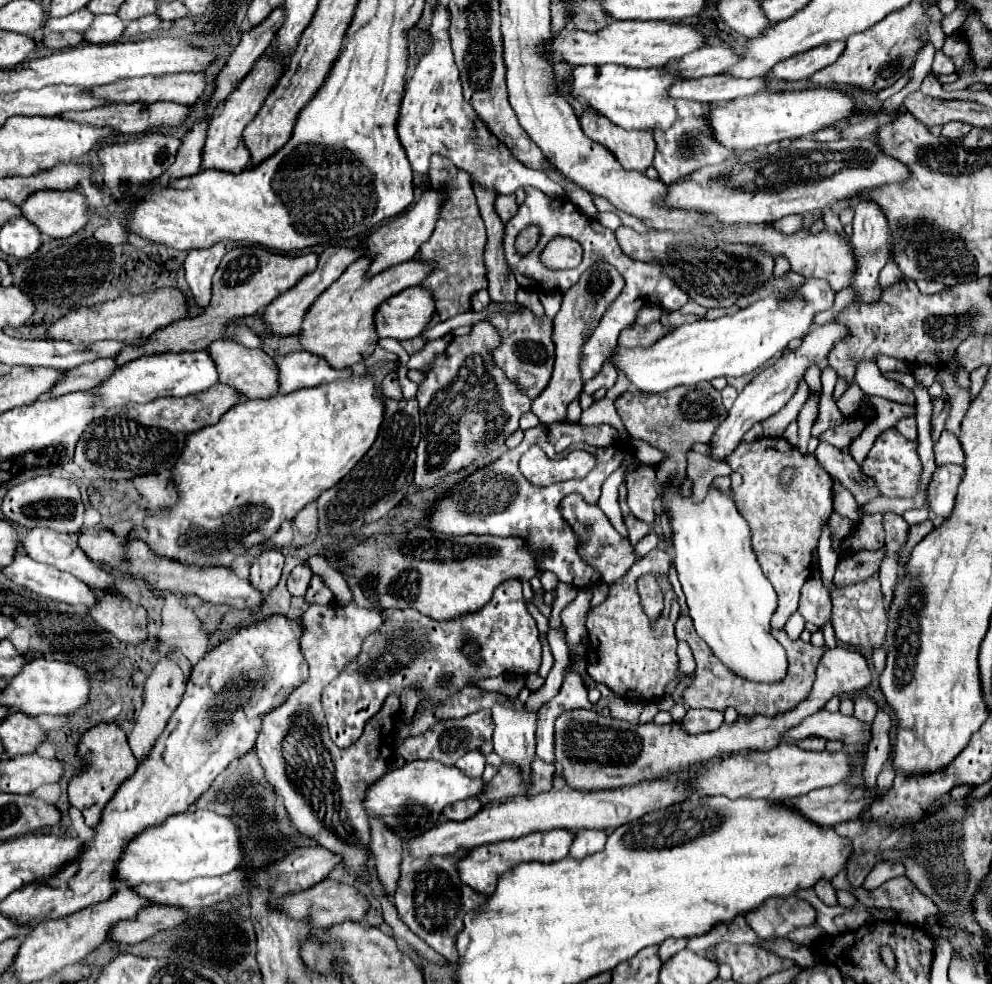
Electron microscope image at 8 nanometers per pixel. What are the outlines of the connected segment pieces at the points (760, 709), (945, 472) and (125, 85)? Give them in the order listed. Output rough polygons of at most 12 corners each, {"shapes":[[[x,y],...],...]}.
{"shapes":[[[689,616],[675,632],[695,656],[687,708],[777,716],[803,702],[825,648],[773,636],[789,674],[755,684],[729,672],[697,636]],[[939,466],[929,484],[929,504],[937,516],[953,512],[965,468]],[[205,74],[117,80],[91,88],[109,102],[193,104]]]}

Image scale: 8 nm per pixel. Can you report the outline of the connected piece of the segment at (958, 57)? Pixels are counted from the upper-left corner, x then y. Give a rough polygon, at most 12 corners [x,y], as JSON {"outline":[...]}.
{"outline":[[949,36],[943,52],[961,68],[969,56],[967,42],[955,42]]}

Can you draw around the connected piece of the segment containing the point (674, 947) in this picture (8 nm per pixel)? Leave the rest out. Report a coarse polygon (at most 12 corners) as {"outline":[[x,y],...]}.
{"outline":[[665,940],[659,946],[659,960],[665,964],[679,950],[687,940]]}

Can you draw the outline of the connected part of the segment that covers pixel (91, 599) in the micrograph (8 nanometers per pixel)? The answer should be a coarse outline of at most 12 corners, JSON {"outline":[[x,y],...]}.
{"outline":[[15,554],[3,574],[57,602],[97,604],[95,592],[69,572]]}

